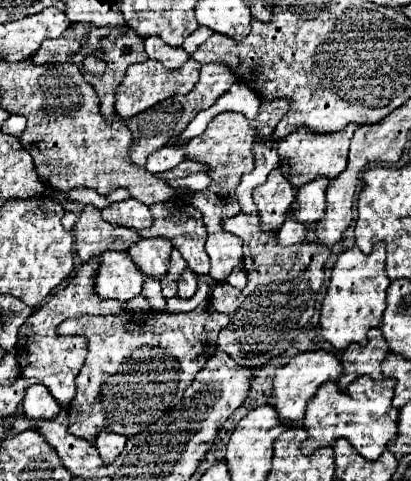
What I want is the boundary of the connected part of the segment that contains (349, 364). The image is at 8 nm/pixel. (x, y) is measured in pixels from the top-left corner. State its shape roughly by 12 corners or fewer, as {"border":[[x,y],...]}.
{"border":[[382,337],[372,347],[348,345],[342,359],[342,389],[360,375],[382,379],[388,349]]}

